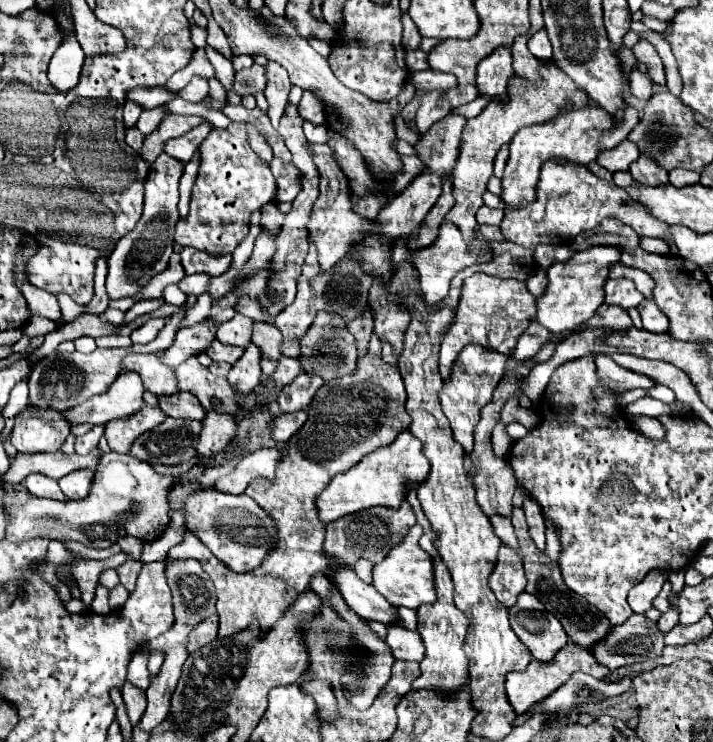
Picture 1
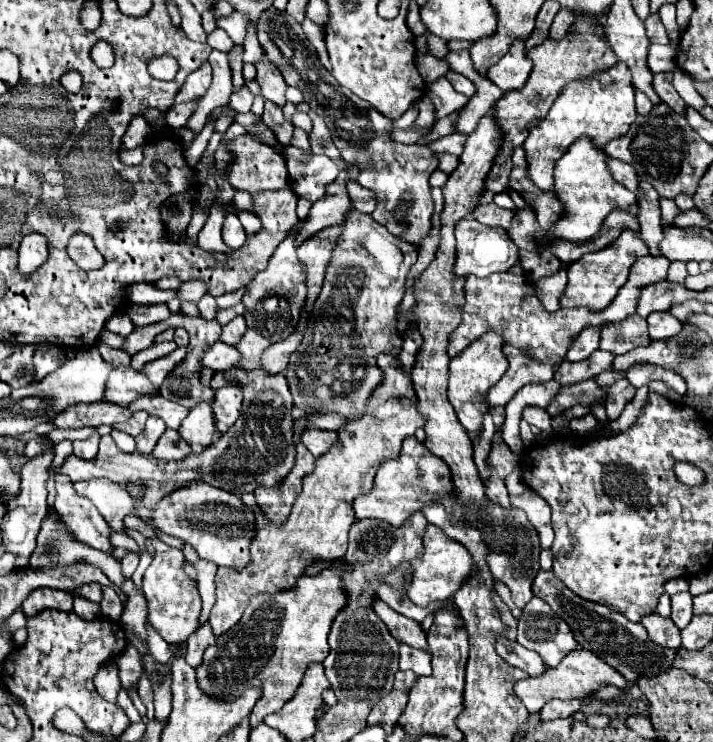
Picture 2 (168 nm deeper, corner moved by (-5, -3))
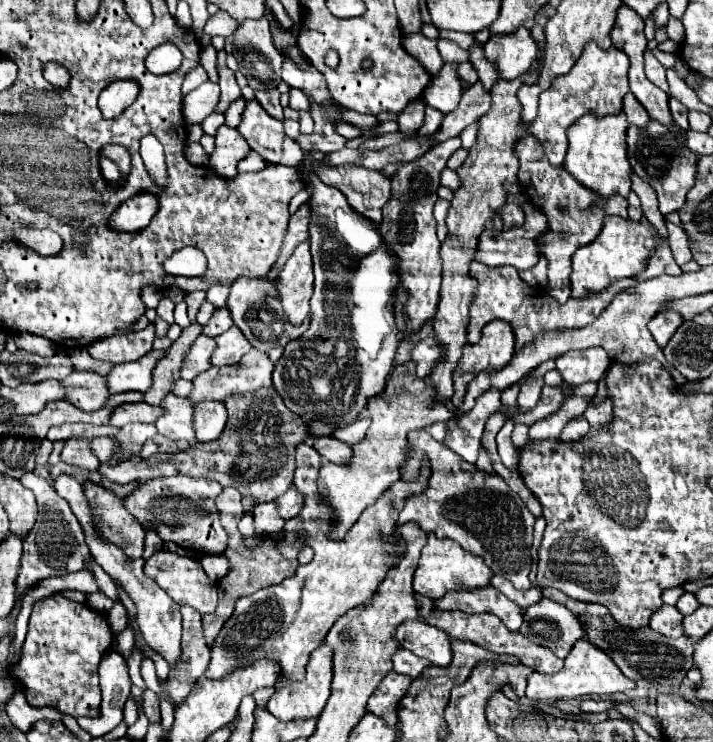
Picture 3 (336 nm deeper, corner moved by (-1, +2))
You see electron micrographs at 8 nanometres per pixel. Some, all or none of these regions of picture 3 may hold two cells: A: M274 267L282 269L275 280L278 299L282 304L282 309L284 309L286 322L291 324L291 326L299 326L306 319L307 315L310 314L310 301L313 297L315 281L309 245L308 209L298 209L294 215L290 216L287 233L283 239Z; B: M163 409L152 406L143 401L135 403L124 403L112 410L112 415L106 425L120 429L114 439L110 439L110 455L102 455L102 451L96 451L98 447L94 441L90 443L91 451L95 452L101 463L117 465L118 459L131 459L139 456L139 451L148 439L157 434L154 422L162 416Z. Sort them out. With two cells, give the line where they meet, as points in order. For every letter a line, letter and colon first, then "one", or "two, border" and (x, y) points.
A: two, border (308, 240), (306, 239), (302, 242), (291, 253), (282, 269)
B: two, border (153, 424), (148, 422), (126, 423), (119, 428)

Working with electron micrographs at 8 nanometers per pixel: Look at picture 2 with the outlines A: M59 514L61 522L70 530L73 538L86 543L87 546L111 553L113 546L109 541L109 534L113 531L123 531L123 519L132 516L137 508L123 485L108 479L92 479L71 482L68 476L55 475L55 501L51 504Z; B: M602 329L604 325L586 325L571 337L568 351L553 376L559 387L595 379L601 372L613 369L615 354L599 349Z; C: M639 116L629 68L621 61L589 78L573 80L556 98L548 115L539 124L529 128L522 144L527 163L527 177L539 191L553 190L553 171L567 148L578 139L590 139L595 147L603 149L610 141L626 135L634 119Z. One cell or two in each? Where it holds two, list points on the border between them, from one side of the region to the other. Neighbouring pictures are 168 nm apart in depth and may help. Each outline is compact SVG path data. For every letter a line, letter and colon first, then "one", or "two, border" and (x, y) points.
A: two, border (73, 483), (72, 487), (95, 507), (111, 529)
B: two, border (598, 349), (596, 348), (583, 359), (575, 361), (564, 359)
C: one

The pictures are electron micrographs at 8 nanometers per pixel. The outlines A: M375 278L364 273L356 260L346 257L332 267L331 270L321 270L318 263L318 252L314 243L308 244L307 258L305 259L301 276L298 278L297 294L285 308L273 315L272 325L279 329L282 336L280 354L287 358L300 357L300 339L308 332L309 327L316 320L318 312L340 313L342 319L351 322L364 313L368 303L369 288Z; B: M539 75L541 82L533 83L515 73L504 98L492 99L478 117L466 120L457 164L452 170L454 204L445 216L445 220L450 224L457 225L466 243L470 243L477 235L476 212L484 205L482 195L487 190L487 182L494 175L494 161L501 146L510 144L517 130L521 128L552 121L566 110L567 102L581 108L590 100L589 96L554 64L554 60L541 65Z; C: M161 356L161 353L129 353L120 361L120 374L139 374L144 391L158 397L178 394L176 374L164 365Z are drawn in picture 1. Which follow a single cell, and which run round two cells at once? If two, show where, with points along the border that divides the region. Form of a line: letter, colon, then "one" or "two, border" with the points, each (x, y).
A: one
B: one
C: one

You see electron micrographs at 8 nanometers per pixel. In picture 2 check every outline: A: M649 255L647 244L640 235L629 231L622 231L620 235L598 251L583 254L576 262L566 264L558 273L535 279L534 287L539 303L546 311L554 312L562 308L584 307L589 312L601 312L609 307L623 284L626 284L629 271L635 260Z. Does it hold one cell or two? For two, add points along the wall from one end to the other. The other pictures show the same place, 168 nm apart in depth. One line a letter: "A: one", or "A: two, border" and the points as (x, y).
A: two, border (566, 265), (566, 282), (558, 300), (560, 306)

